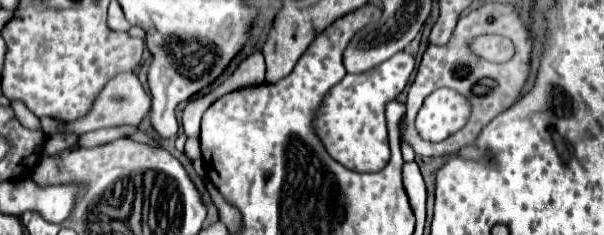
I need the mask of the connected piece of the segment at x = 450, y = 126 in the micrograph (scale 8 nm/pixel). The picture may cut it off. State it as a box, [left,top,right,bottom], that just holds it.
[417,88,471,142]

